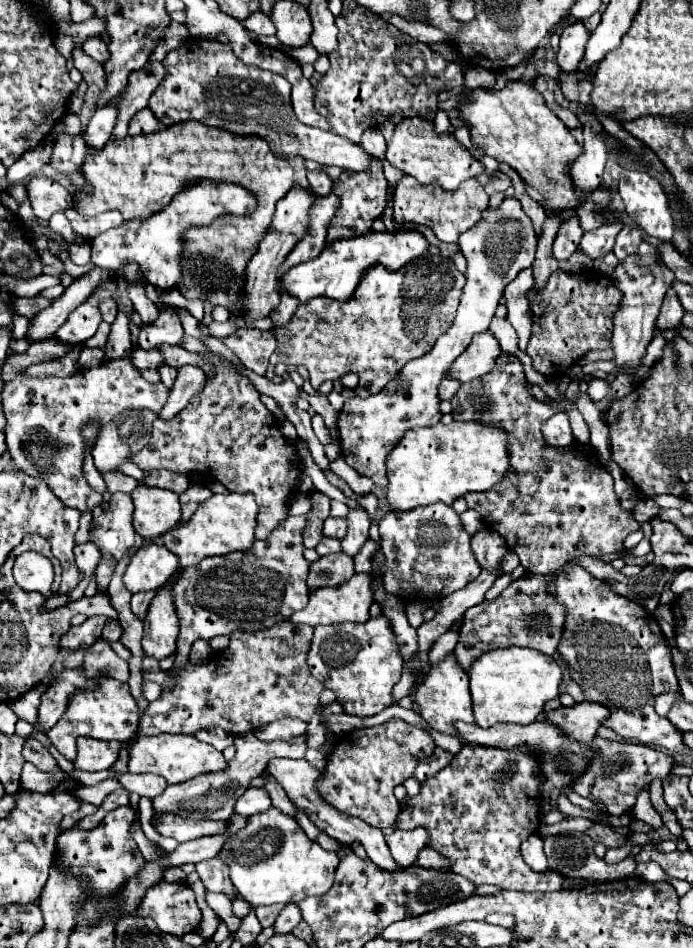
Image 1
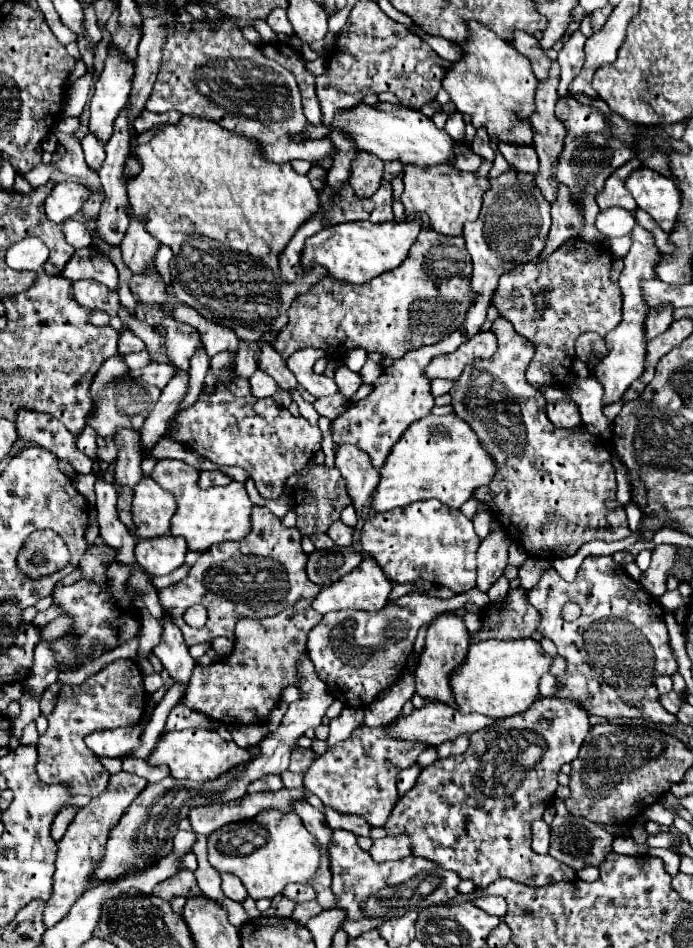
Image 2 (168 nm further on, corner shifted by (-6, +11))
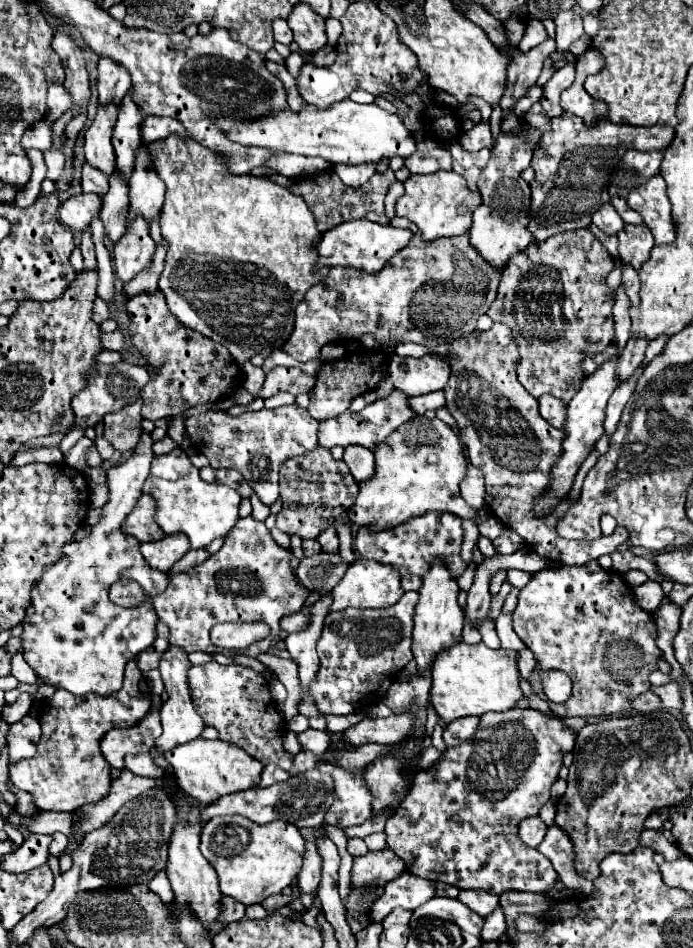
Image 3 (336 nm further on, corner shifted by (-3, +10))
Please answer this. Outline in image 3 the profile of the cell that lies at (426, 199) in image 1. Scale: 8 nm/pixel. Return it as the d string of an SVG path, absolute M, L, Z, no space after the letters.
M437 171L429 175L411 175L405 181L405 193L395 203L397 217L407 217L415 223L425 241L439 237L455 237L469 231L471 215L481 205L479 191L469 191L465 179L453 171Z

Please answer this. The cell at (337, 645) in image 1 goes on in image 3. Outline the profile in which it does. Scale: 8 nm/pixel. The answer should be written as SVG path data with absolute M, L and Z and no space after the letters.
M407 591L399 603L387 609L343 609L339 613L329 613L325 617L325 627L321 639L317 643L319 653L319 671L317 681L313 683L313 699L317 701L317 709L323 715L347 715L353 711L369 709L377 705L401 669L413 659L411 653L411 631L413 631L413 611L417 605L417 591Z

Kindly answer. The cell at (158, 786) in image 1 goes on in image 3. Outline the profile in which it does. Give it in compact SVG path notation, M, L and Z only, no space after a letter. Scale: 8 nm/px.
M141 753L141 755L127 755L125 757L125 763L127 763L127 769L133 771L135 775L141 775L141 777L155 777L155 779L161 779L161 775L165 775L165 771L155 765L155 761L151 759L151 753Z

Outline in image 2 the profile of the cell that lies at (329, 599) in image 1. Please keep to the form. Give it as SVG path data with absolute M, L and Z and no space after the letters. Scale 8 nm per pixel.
M364 558L356 570L352 570L348 576L342 576L336 584L330 584L328 588L322 588L320 594L312 600L312 608L320 614L332 612L332 610L366 610L366 612L376 612L388 602L388 594L392 590L390 580L384 576L382 568L376 564L374 558Z

